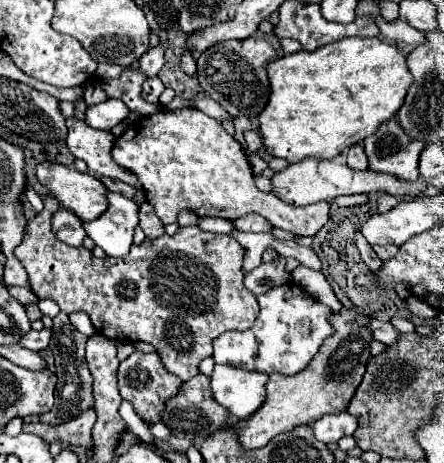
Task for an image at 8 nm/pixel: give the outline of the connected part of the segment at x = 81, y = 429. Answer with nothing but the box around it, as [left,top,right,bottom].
[24,407,96,447]

